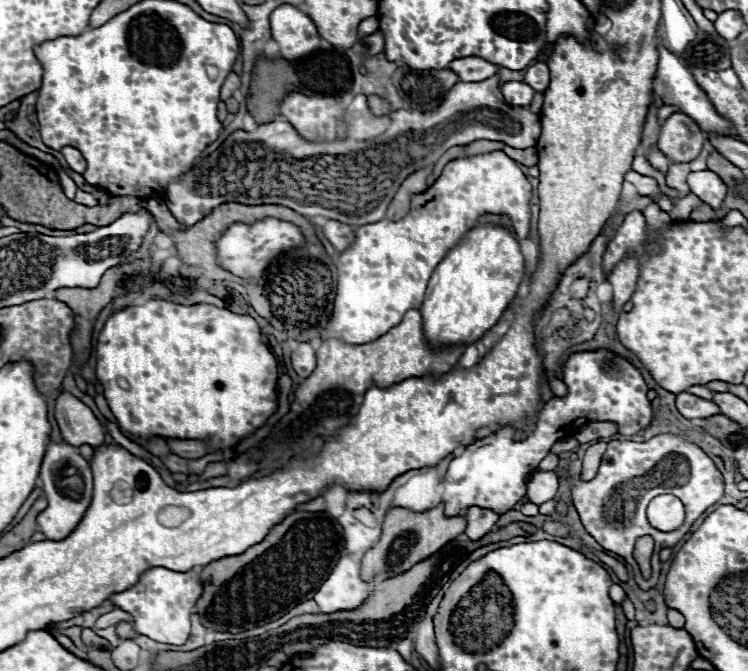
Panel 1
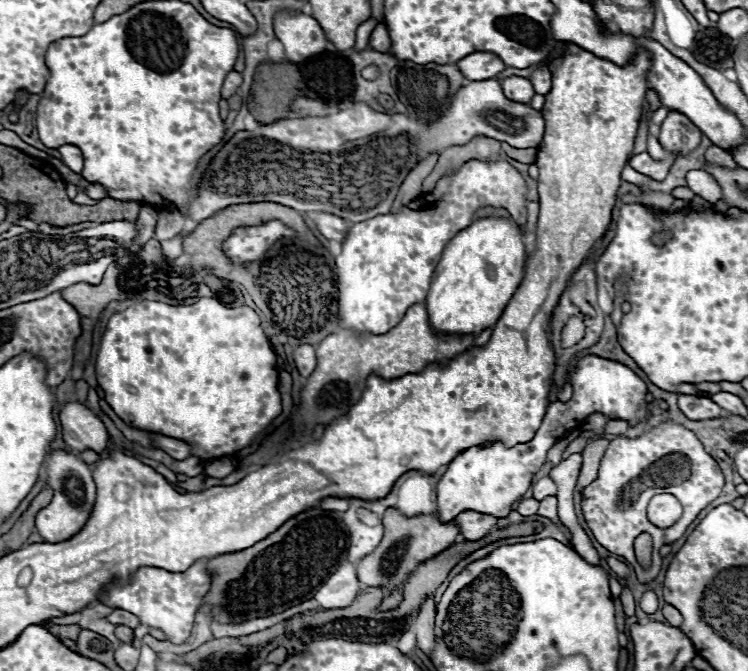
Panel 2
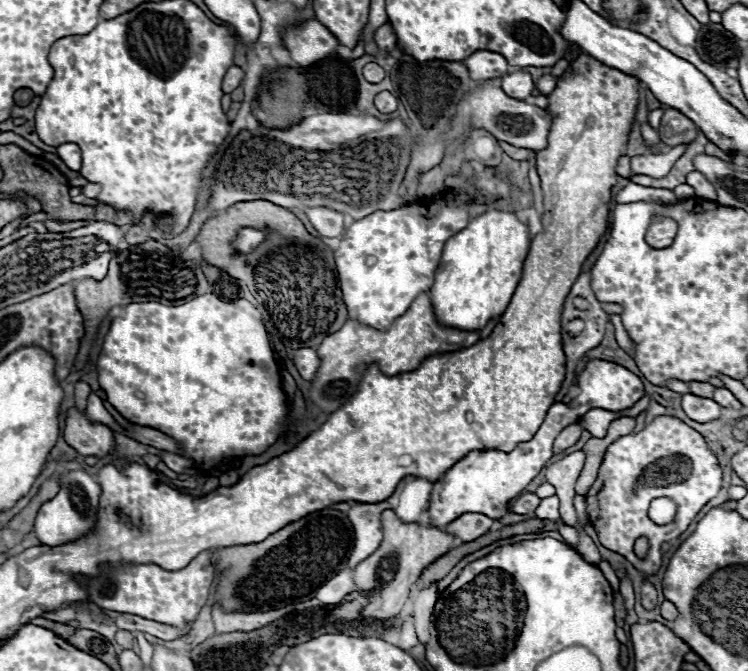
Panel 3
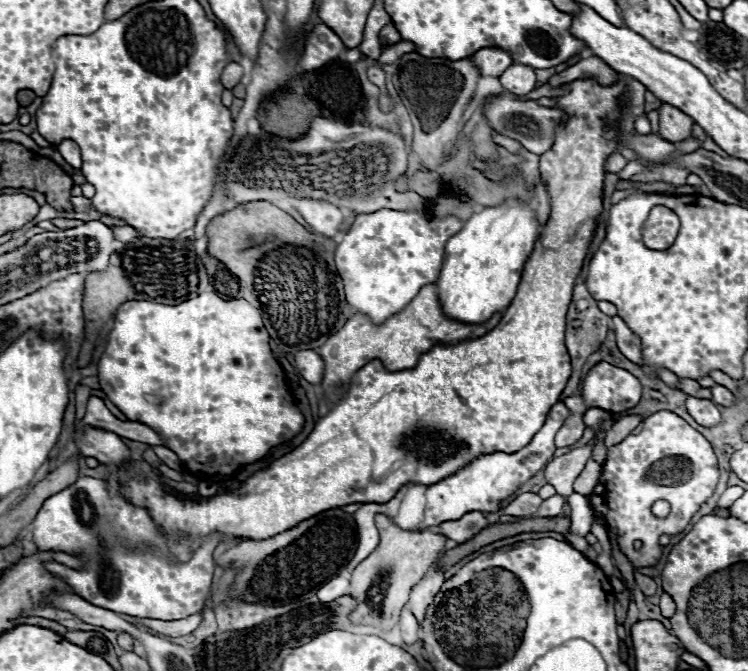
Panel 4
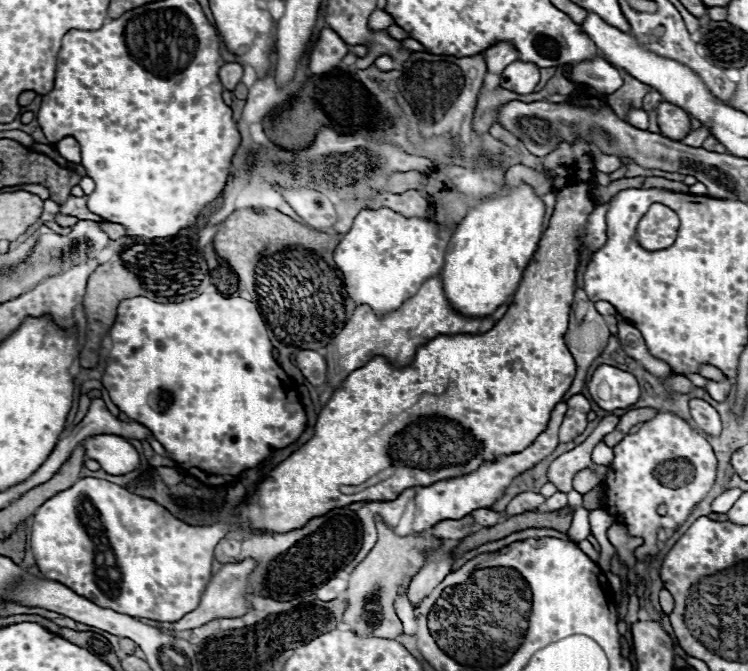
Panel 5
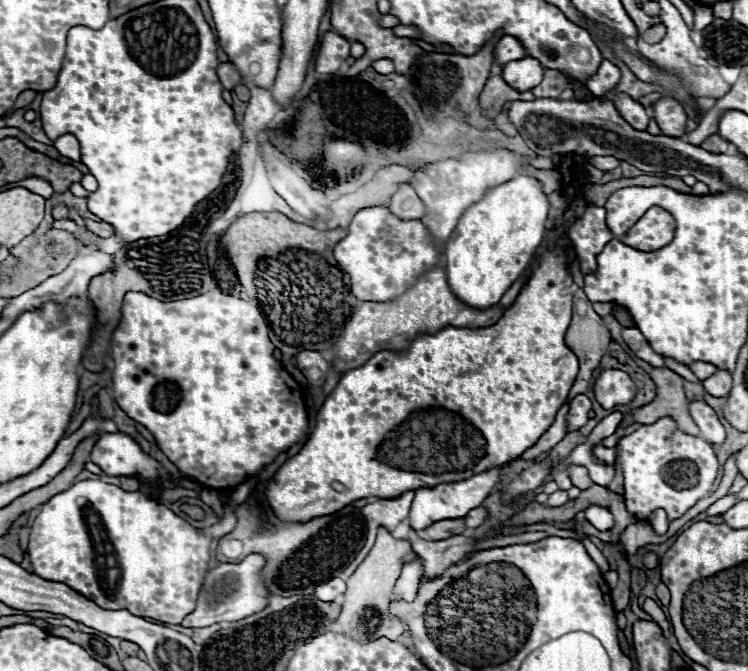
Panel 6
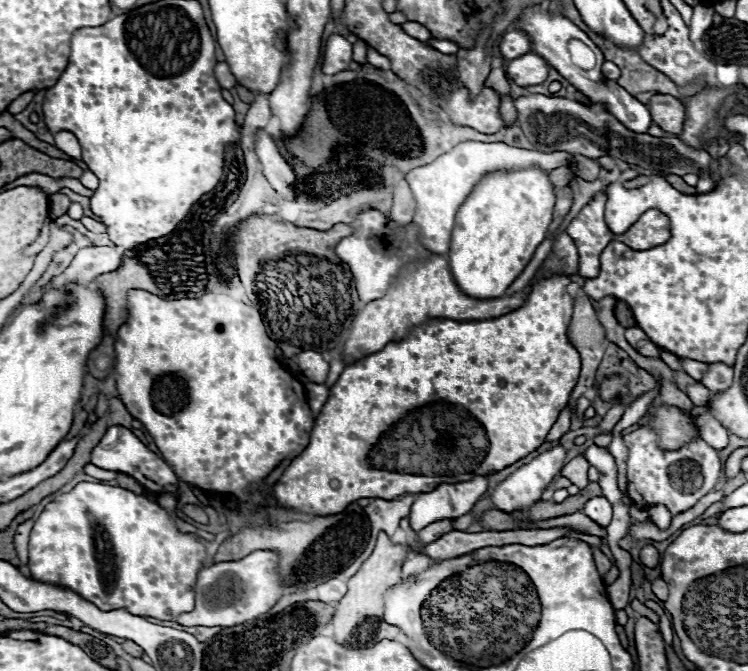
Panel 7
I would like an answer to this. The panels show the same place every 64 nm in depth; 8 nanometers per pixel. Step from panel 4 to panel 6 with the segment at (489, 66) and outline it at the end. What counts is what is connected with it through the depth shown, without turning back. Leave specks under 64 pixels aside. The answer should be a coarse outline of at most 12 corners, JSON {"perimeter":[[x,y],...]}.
{"perimeter":[[502,36],[494,48],[494,64],[520,60],[526,52],[514,36]]}

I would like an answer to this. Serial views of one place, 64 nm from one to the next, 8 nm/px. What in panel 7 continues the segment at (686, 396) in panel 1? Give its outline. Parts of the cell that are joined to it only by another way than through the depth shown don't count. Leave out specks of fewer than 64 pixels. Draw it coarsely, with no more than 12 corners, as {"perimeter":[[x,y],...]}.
{"perimeter":[[694,406],[692,418],[700,438],[722,450],[728,430],[706,406]]}

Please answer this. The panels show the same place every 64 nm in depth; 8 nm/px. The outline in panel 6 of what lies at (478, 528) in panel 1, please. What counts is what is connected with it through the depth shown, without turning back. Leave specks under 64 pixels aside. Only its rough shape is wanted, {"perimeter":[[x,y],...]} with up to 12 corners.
{"perimeter":[[462,518],[440,520],[418,534],[424,540],[444,540],[466,534]]}

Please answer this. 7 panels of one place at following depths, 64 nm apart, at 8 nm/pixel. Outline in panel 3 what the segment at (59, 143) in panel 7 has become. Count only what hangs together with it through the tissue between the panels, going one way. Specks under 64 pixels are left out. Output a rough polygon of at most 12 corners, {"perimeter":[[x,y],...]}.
{"perimeter":[[70,142],[58,146],[58,156],[70,170],[80,170],[82,152]]}

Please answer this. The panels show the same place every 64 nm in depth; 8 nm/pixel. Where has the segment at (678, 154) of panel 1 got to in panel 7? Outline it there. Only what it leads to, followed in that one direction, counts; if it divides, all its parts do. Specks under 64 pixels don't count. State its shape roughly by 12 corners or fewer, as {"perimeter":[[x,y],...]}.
{"perimeter":[[652,96],[652,120],[664,132],[678,136],[686,112],[678,98]]}

